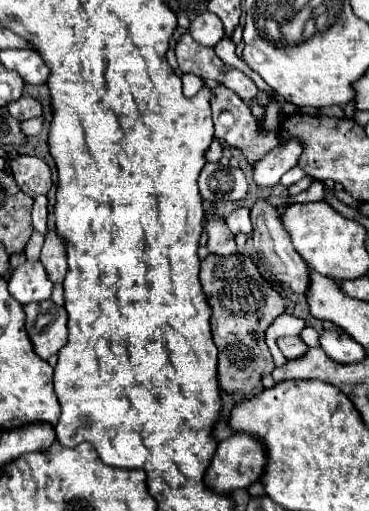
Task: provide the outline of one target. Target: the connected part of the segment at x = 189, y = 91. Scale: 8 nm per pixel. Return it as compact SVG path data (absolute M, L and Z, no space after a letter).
M185 73L181 77L181 81L183 81L183 93L185 93L185 97L193 97L203 87L203 79L197 77L197 75L193 75L193 73Z

